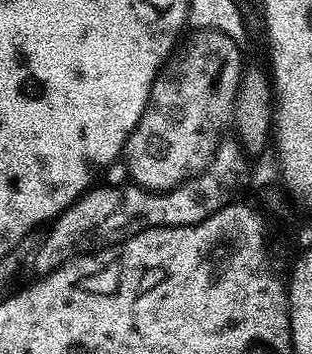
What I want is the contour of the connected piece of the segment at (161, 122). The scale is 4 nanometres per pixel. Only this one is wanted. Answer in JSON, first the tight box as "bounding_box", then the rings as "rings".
{"bounding_box":[123,30,243,191],"rings":[[[194,30],[189,34],[184,36],[183,42],[157,72],[145,111],[125,142],[123,162],[129,170],[130,180],[146,191],[170,191],[201,174],[222,143],[224,131],[230,130],[234,122],[233,107],[243,72],[242,48],[231,41],[227,33]]]}

